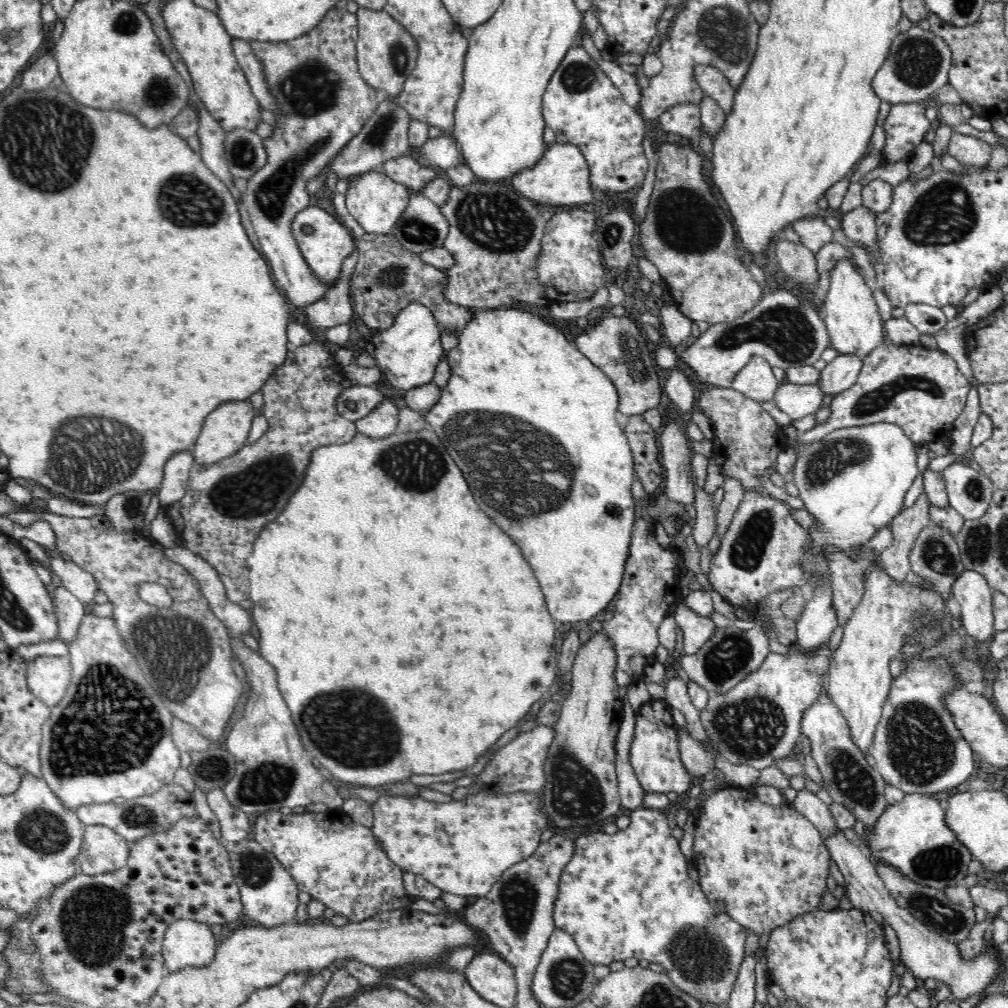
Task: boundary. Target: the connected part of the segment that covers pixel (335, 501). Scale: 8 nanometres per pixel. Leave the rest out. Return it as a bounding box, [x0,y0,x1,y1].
[245,418,560,790]

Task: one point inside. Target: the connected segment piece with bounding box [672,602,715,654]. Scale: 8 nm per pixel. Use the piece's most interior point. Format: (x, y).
(696, 629)

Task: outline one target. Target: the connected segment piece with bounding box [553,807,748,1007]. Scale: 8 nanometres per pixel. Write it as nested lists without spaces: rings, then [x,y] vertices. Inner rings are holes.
[[[644,807],[638,808],[638,810],[630,810],[628,813],[630,824],[628,824],[629,827],[627,829],[619,829],[613,835],[604,831],[593,832],[587,835],[579,835],[574,840],[574,856],[568,862],[560,877],[559,894],[553,911],[554,924],[556,928],[562,929],[572,936],[579,950],[584,954],[584,958],[593,965],[609,965],[612,962],[618,962],[618,960],[628,960],[628,958],[642,958],[642,960],[647,960],[650,963],[655,962],[665,968],[666,972],[664,973],[670,975],[672,984],[676,984],[676,987],[682,989],[682,991],[690,993],[692,997],[696,997],[704,1006],[706,1004],[716,1004],[718,1007],[724,1007],[726,1000],[732,994],[732,988],[734,988],[740,965],[745,959],[744,954],[746,954],[746,950],[744,948],[746,948],[748,932],[746,932],[746,928],[738,924],[730,915],[714,912],[712,904],[710,904],[707,896],[702,891],[701,884],[694,882],[690,878],[688,868],[691,866],[691,860],[680,851],[678,839],[672,835],[672,829],[667,821],[668,818],[662,810]]]

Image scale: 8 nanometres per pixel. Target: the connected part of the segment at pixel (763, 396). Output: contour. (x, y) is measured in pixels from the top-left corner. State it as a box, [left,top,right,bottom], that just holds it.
[732,356,779,405]

